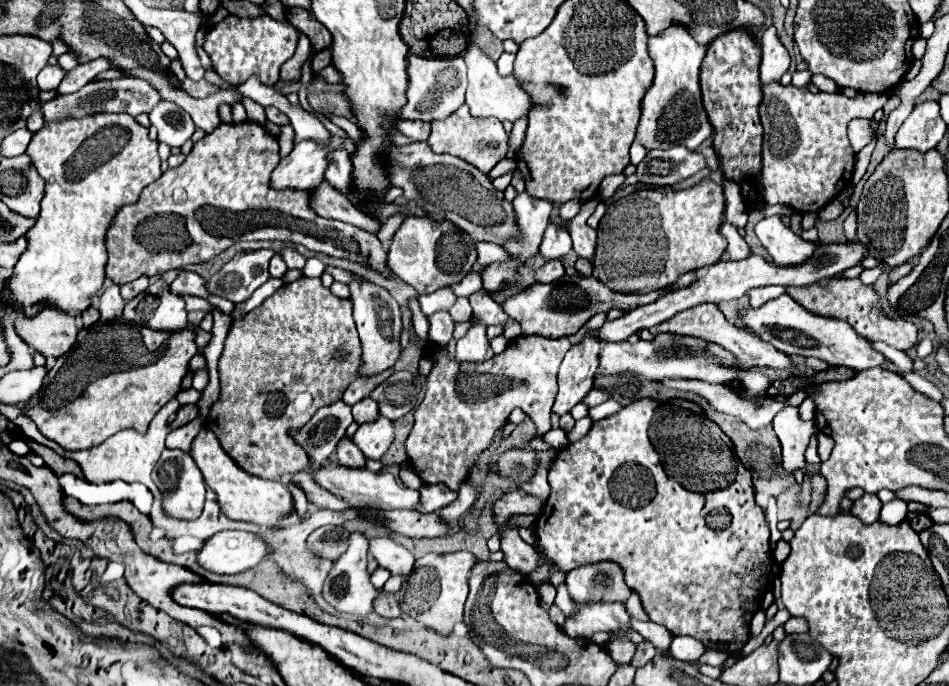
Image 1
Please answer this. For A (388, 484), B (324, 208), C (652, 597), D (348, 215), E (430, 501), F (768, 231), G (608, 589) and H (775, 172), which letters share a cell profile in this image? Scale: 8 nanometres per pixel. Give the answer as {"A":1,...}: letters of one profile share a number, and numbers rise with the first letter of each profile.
{"A":1,"B":2,"C":3,"D":2,"E":4,"F":5,"G":6,"H":7}

